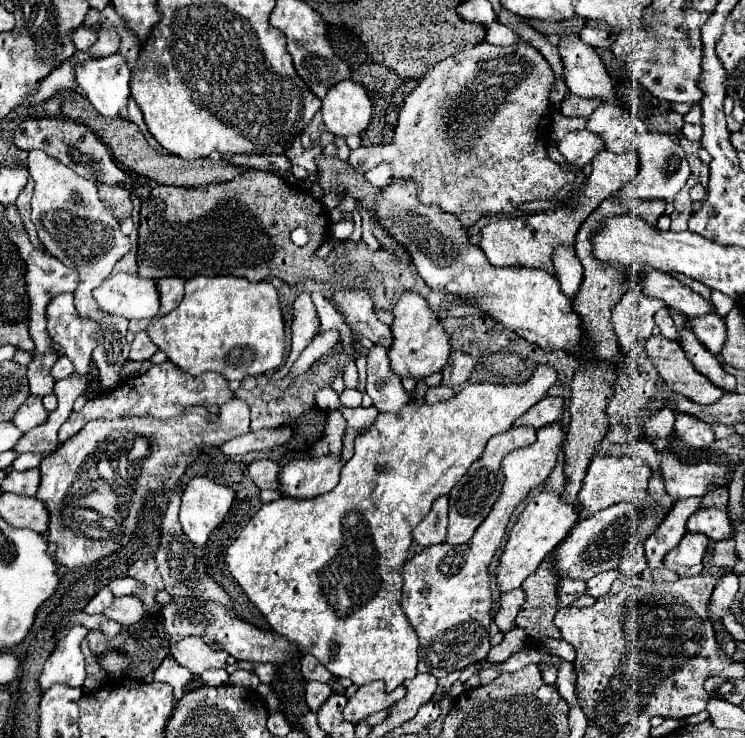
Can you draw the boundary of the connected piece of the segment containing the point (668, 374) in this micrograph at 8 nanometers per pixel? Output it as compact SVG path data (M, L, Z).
M652 335L644 341L644 349L662 381L674 393L680 393L700 405L714 403L724 395L724 391L720 391L694 369L676 341L668 341L662 335Z

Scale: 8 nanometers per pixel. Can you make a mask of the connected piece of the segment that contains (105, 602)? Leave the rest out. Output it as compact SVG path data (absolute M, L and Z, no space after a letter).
M104 587L102 591L98 591L90 601L88 601L88 605L84 607L84 611L88 613L88 615L96 615L96 613L102 613L104 609L108 609L110 605L112 605L112 601L114 601L114 595L112 595L112 591L108 589L108 587Z

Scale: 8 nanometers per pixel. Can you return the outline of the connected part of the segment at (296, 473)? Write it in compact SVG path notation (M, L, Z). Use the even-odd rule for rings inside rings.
M320 455L316 459L294 459L282 467L280 491L286 497L310 499L330 491L342 471L344 463L334 455Z

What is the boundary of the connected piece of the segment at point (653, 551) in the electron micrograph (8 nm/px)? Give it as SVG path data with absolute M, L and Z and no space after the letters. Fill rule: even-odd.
M690 497L690 499L680 499L674 503L670 513L664 517L662 525L656 529L654 535L650 535L644 541L646 549L646 561L650 567L662 567L664 555L676 547L676 543L684 537L686 533L686 521L688 517L700 509L700 497Z

